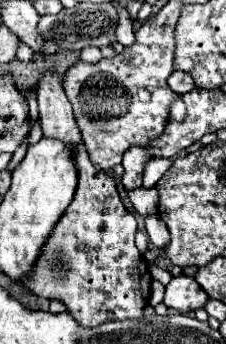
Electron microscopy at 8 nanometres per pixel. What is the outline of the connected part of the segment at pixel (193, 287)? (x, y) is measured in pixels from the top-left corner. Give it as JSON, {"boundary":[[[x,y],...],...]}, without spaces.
{"boundary":[[[176,276],[172,282],[166,286],[164,292],[164,304],[172,310],[178,310],[180,314],[194,312],[198,308],[204,308],[208,302],[206,292],[200,288],[200,284],[192,276]]]}

